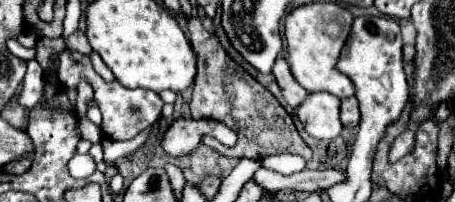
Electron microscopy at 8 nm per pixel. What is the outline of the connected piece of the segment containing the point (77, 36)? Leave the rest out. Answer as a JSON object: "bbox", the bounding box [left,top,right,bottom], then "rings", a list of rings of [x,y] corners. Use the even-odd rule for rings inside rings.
{"bbox":[65,29,91,55],"rings":[[[77,29],[75,33],[71,33],[65,43],[67,43],[67,49],[69,49],[69,51],[79,51],[79,53],[83,53],[83,55],[91,55],[91,45],[89,45],[85,33],[79,31],[79,29]]]}

